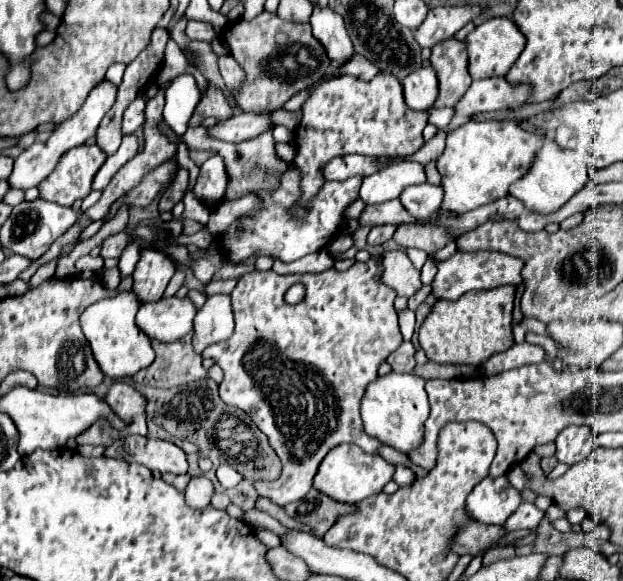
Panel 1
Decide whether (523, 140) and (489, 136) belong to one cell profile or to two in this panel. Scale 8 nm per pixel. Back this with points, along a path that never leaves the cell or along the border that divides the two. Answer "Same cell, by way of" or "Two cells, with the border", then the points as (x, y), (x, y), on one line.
Same cell, by way of (506, 143)

